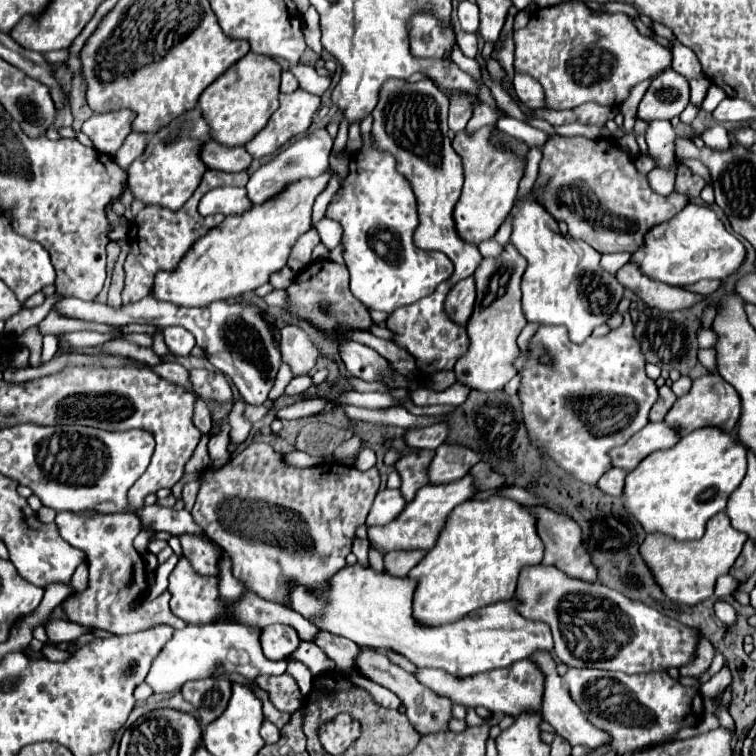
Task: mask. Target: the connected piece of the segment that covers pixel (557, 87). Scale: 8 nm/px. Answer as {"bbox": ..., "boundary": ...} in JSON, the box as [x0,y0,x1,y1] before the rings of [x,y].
{"bbox":[515,1,673,109],"boundary":[[[567,1],[567,3],[555,5],[555,7],[545,7],[539,15],[535,15],[535,17],[529,21],[529,25],[527,25],[525,29],[515,31],[515,69],[517,69],[517,71],[523,71],[523,73],[529,73],[531,77],[535,77],[535,79],[543,85],[545,99],[547,99],[547,105],[549,105],[551,109],[573,109],[573,107],[577,107],[577,105],[581,105],[581,103],[589,103],[589,101],[599,103],[599,105],[609,105],[609,107],[621,105],[621,103],[625,101],[625,97],[629,95],[629,89],[631,89],[633,85],[641,83],[641,81],[645,81],[645,79],[653,79],[653,77],[657,77],[659,73],[667,71],[667,69],[671,67],[671,61],[673,61],[671,51],[669,51],[665,45],[657,43],[655,39],[643,37],[643,35],[635,29],[631,17],[627,17],[625,13],[593,13],[593,11],[591,11],[585,3],[581,3],[581,1]]]}

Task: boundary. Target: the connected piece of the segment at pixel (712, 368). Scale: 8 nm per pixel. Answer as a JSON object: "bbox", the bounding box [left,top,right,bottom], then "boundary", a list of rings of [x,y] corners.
{"bbox":[697,349,717,373],"boundary":[[[699,349],[699,351],[697,351],[697,361],[699,361],[709,373],[715,373],[715,371],[717,371],[715,351],[713,351],[713,349]]]}

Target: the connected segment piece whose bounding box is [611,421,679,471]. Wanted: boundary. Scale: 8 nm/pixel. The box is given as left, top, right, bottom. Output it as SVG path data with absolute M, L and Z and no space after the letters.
M665 421L649 423L641 435L633 435L625 445L615 447L611 451L611 463L613 467L621 467L627 471L633 471L647 455L659 449L669 449L679 441L679 433L669 427Z

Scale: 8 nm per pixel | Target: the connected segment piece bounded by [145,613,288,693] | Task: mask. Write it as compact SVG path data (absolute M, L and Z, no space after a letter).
M221 615L217 621L207 625L191 625L187 623L183 629L175 631L171 641L161 649L153 667L147 675L147 683L155 693L169 693L179 691L185 681L191 679L205 679L213 673L239 673L247 679L257 679L259 675L281 675L285 673L288 660L271 661L267 659L261 649L259 641L259 627L245 625L235 617Z

